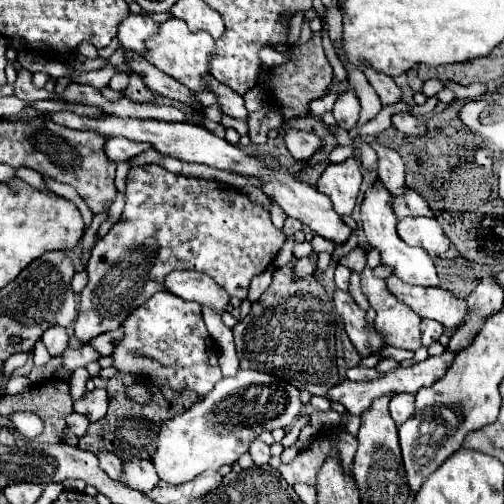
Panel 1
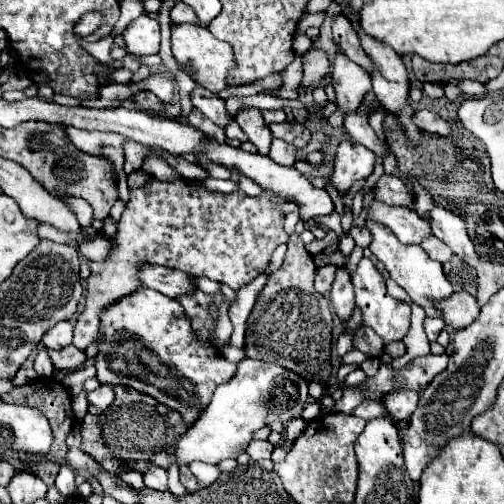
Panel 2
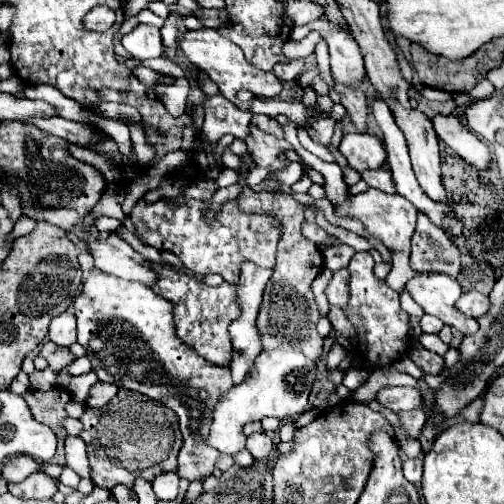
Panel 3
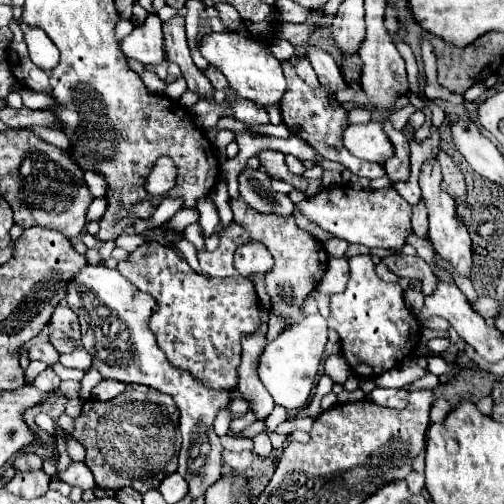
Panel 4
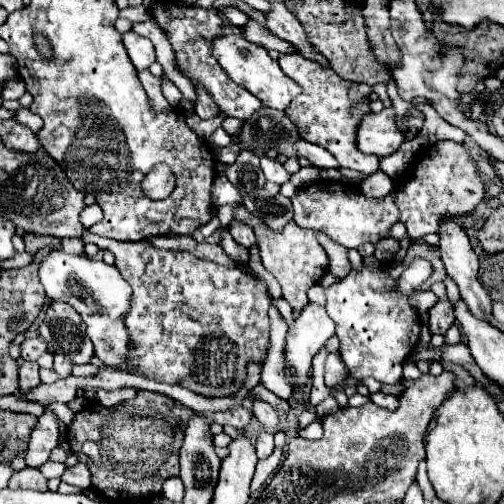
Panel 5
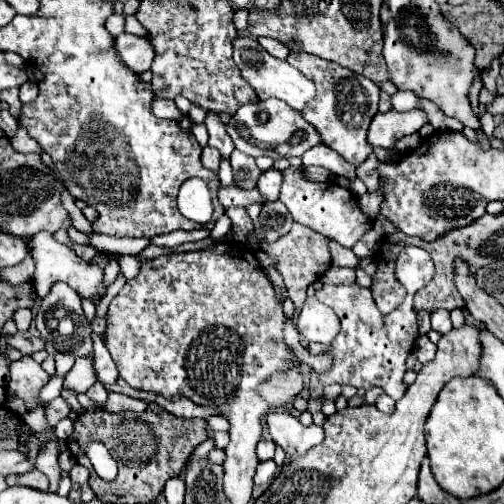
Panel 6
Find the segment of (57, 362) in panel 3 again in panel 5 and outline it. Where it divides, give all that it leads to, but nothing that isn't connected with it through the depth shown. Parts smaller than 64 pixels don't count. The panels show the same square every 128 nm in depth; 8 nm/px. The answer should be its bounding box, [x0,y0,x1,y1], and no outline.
[20,338,48,362]

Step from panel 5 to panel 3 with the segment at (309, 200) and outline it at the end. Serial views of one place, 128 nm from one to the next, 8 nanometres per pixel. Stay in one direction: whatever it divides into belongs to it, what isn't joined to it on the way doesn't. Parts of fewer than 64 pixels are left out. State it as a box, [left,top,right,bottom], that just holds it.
[336,188,416,292]

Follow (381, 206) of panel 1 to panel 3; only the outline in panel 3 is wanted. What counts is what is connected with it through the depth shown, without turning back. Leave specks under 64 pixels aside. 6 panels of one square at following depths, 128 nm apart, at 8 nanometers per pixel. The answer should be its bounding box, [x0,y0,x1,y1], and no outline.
[406,272,478,334]

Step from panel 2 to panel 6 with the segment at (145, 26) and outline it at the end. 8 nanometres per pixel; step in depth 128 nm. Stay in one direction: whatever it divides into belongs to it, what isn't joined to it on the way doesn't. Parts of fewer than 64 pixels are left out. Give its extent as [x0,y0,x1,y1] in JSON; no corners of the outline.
[116,34,154,74]

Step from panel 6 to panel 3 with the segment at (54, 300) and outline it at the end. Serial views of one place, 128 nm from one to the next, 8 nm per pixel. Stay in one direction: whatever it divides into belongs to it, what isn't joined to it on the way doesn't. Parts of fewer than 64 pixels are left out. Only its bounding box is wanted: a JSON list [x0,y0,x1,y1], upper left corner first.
[50,312,76,346]

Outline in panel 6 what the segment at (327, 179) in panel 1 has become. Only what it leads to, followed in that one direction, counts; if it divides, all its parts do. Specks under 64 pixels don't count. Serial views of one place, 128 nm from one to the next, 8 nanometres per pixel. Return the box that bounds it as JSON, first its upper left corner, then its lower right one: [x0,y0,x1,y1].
[368,108,428,150]

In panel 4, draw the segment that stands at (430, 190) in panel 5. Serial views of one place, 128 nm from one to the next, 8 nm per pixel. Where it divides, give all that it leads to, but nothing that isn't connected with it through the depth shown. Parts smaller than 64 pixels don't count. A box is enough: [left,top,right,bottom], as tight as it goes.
[412,152,466,236]

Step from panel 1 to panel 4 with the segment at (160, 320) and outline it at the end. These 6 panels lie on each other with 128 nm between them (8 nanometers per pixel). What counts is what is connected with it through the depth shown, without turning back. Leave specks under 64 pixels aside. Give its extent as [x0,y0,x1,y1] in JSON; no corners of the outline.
[68,264,234,496]

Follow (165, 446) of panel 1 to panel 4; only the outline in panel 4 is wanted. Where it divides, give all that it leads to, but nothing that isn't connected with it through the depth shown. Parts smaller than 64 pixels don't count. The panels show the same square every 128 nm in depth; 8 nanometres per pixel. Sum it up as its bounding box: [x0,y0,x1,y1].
[220,316,328,452]

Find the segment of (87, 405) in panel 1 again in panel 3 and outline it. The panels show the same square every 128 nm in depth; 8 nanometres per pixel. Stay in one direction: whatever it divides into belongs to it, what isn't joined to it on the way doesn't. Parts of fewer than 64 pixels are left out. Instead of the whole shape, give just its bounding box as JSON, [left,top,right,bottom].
[86,382,118,408]

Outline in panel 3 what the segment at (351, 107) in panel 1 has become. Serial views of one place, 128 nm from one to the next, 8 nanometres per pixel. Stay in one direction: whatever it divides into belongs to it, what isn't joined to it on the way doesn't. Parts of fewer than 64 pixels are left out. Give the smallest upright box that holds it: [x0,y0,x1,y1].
[290,19,366,88]

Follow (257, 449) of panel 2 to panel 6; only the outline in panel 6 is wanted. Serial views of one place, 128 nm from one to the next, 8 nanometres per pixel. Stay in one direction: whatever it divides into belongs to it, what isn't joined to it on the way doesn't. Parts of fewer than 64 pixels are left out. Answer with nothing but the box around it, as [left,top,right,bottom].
[258,440,276,462]

